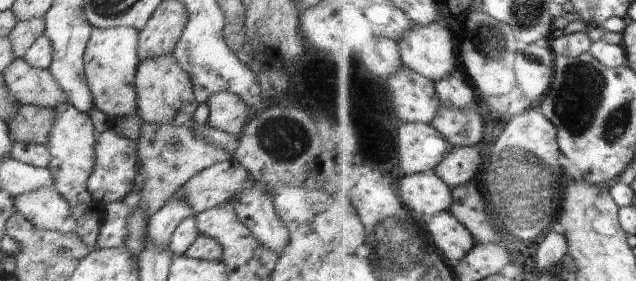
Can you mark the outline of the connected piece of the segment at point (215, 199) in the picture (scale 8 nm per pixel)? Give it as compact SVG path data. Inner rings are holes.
M235 160L217 162L211 167L204 169L201 173L193 176L182 188L179 188L168 199L181 198L192 211L192 215L213 209L221 204L229 203L236 194L244 188L254 186L256 183L250 179L246 169Z

